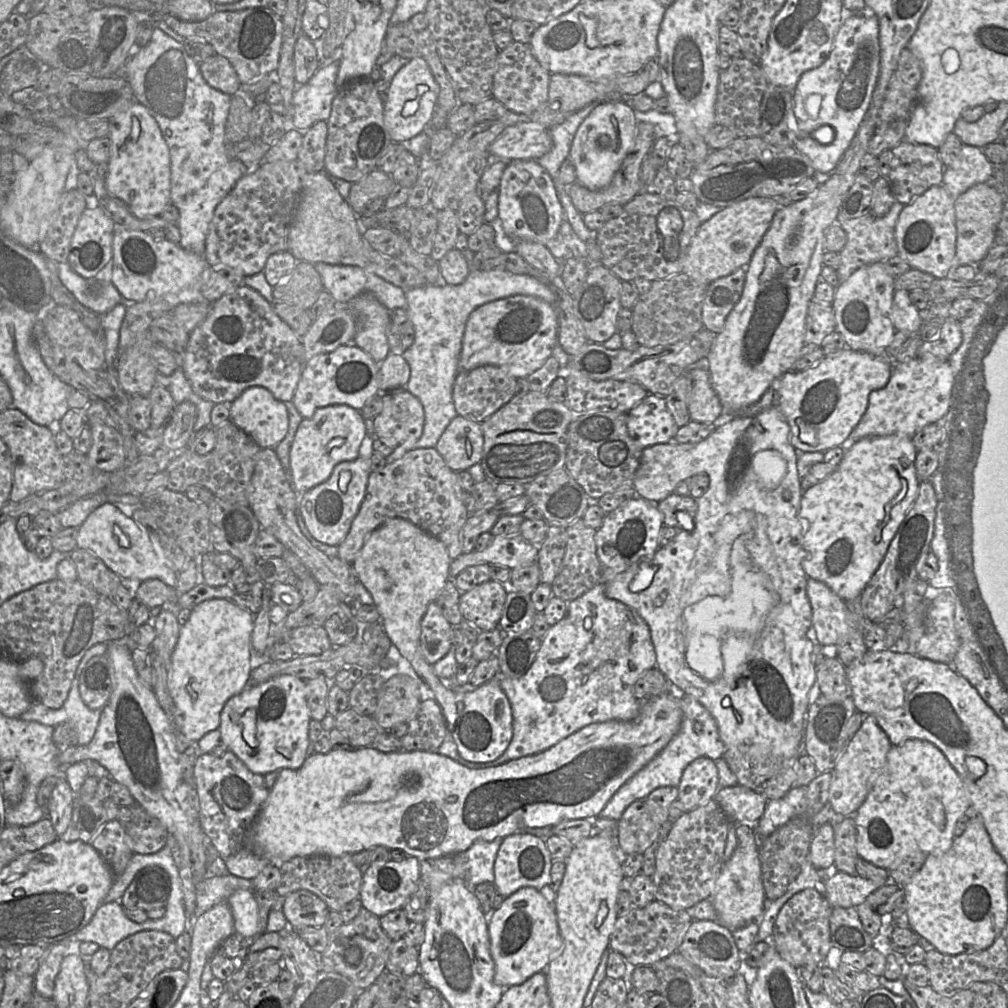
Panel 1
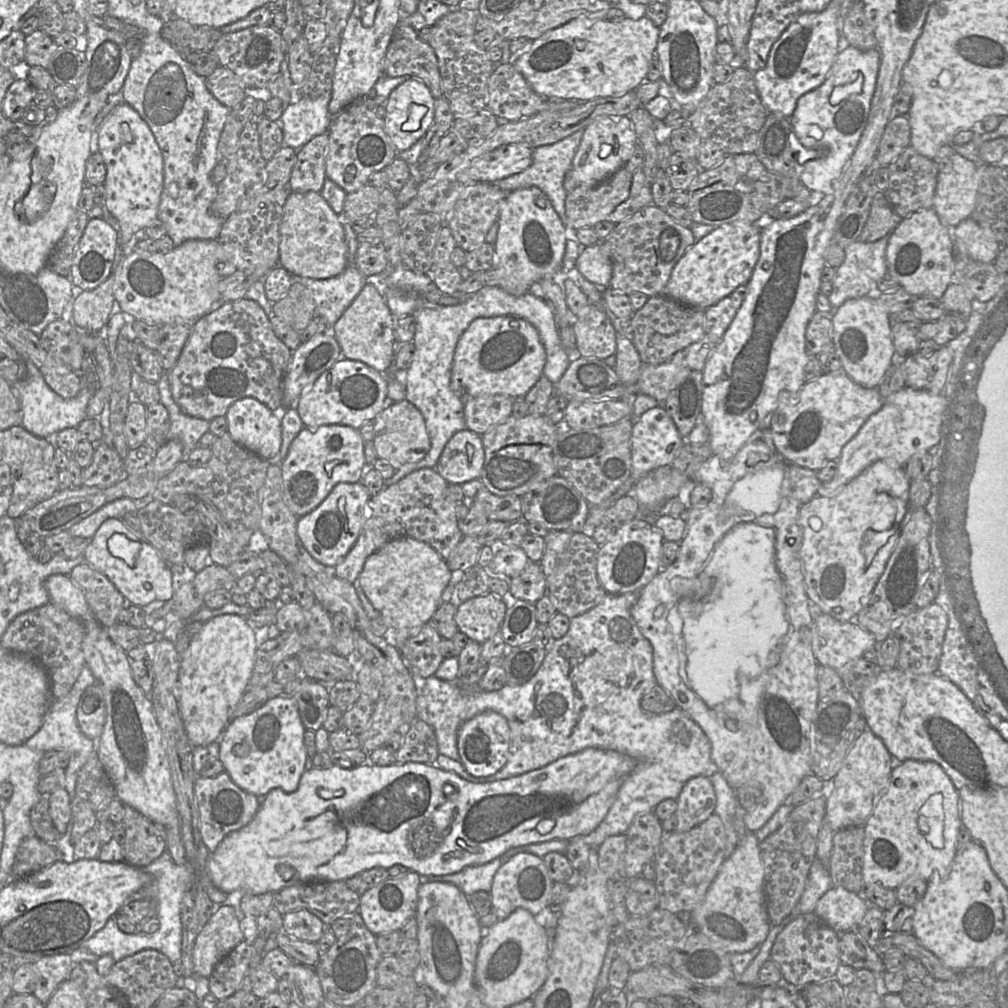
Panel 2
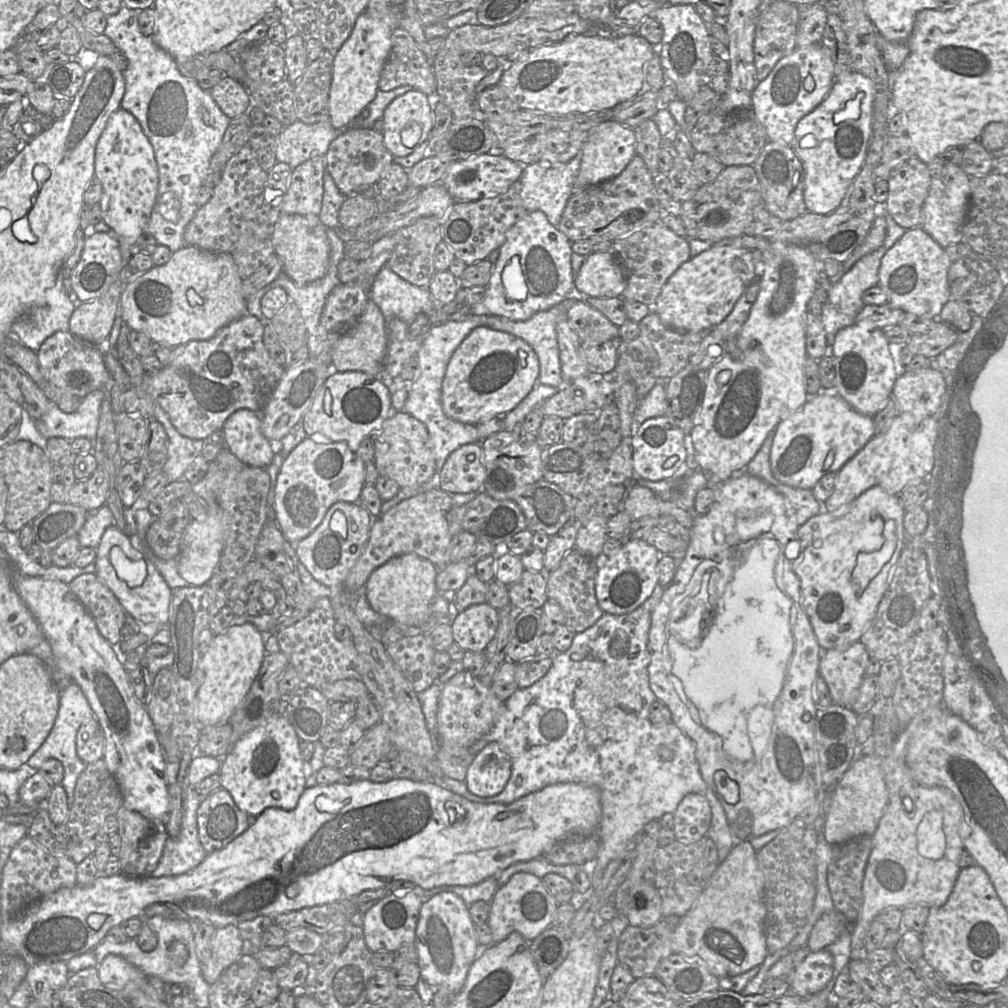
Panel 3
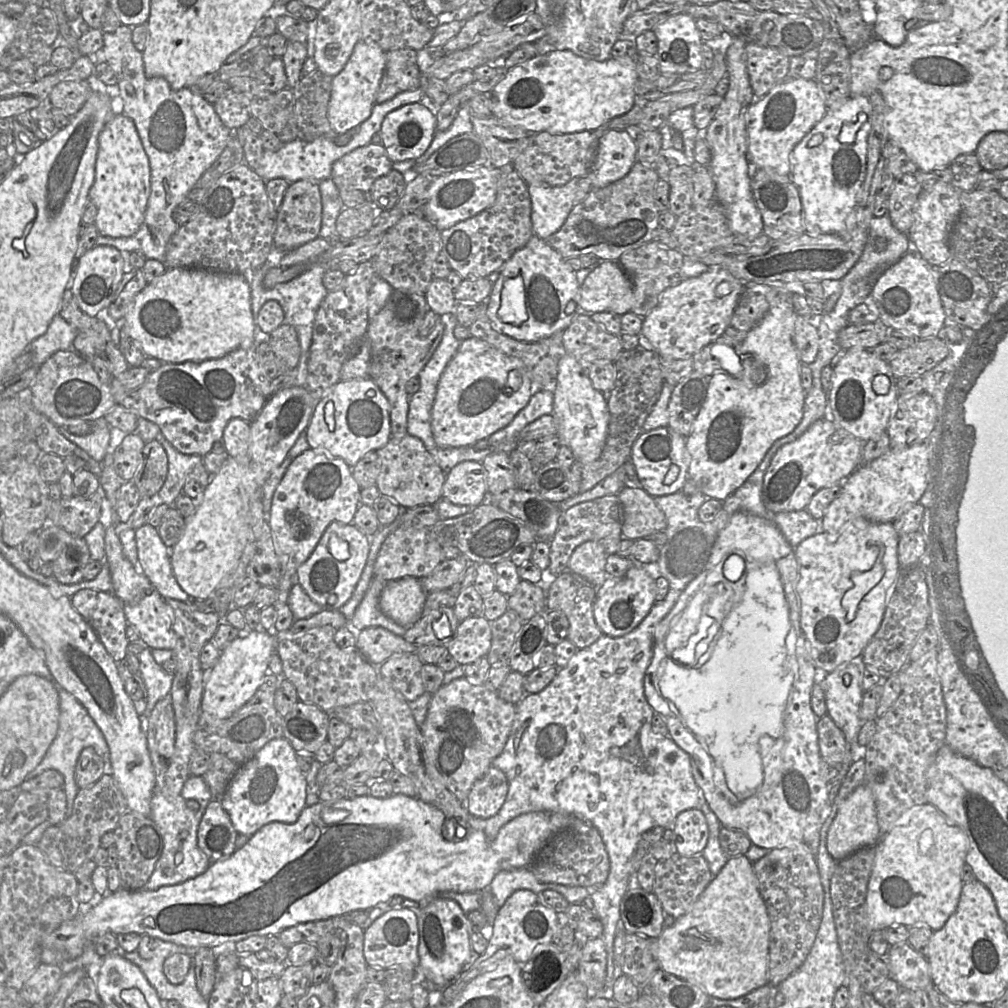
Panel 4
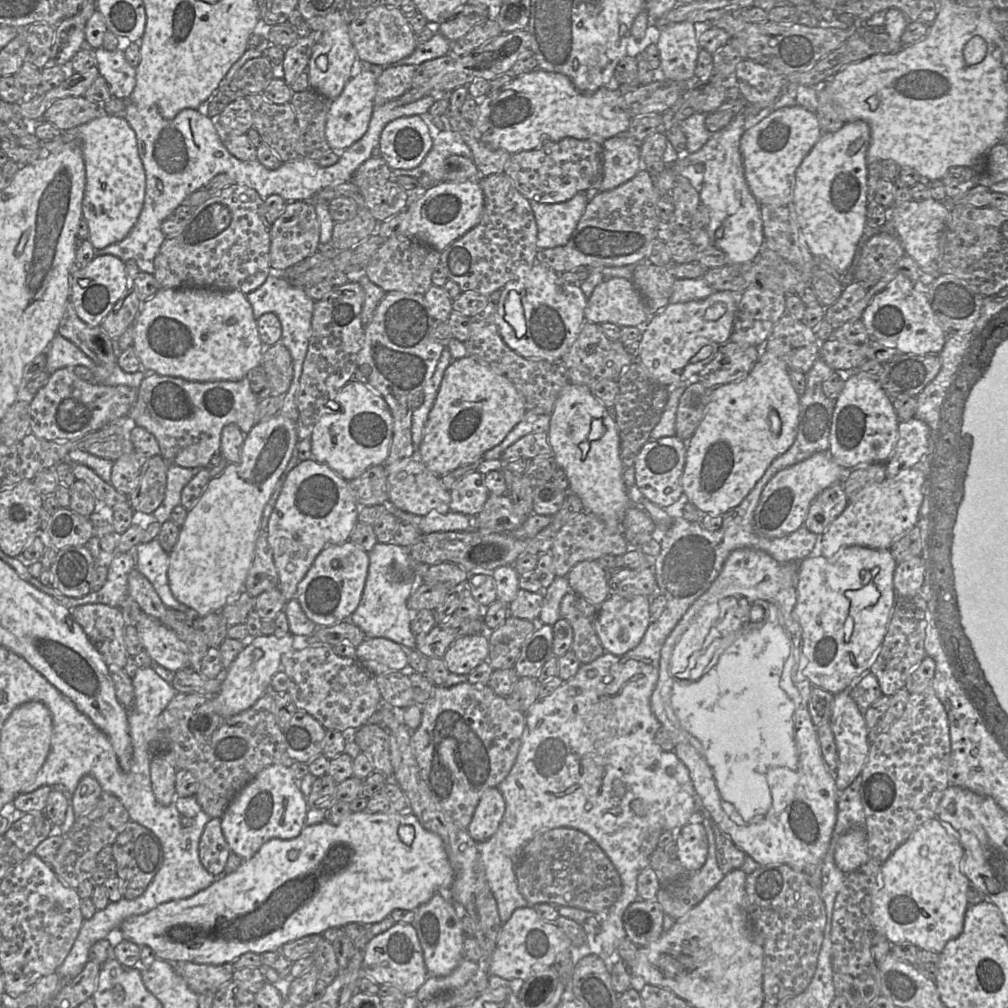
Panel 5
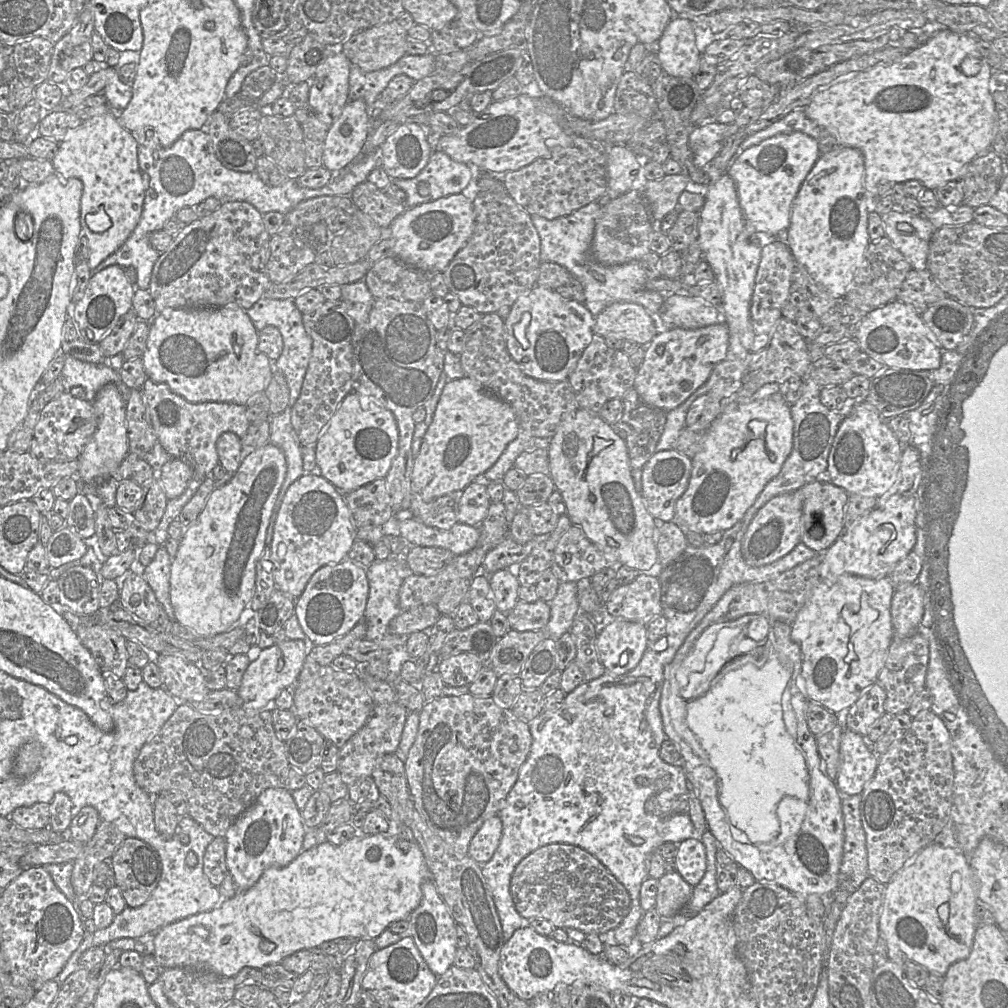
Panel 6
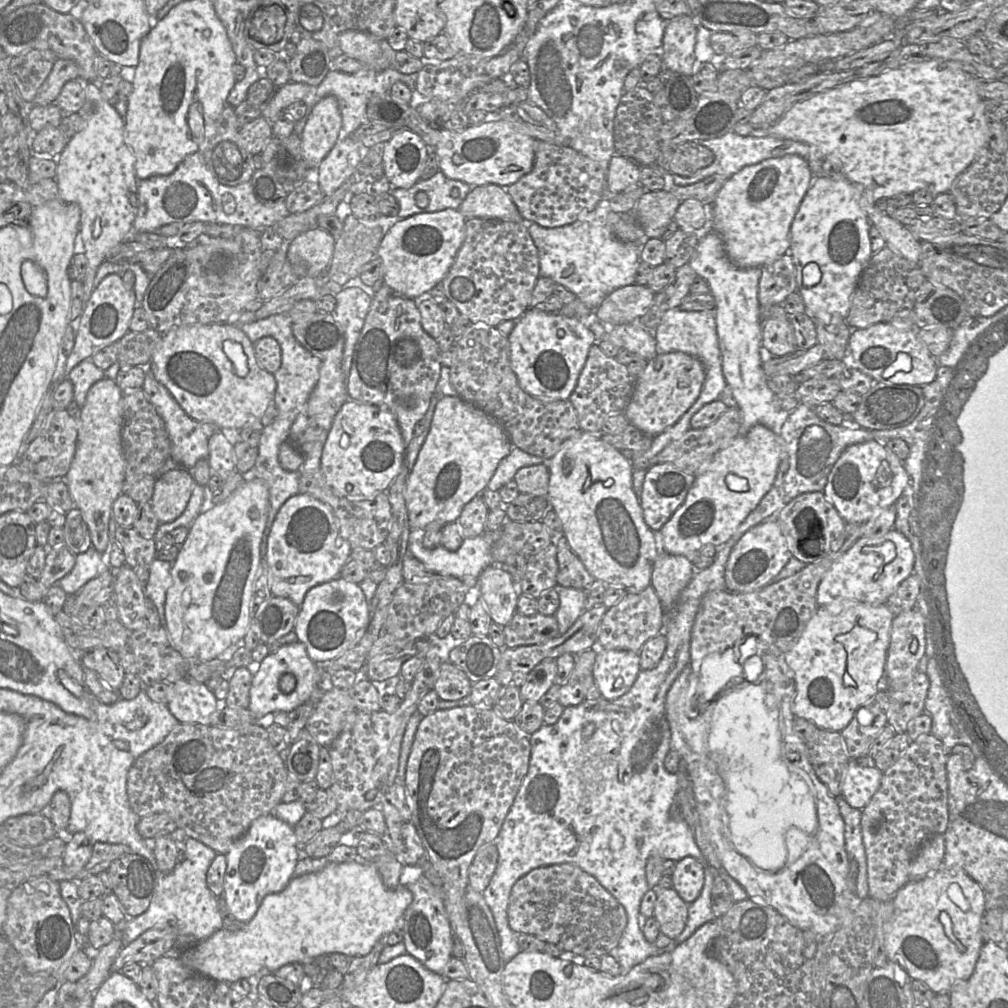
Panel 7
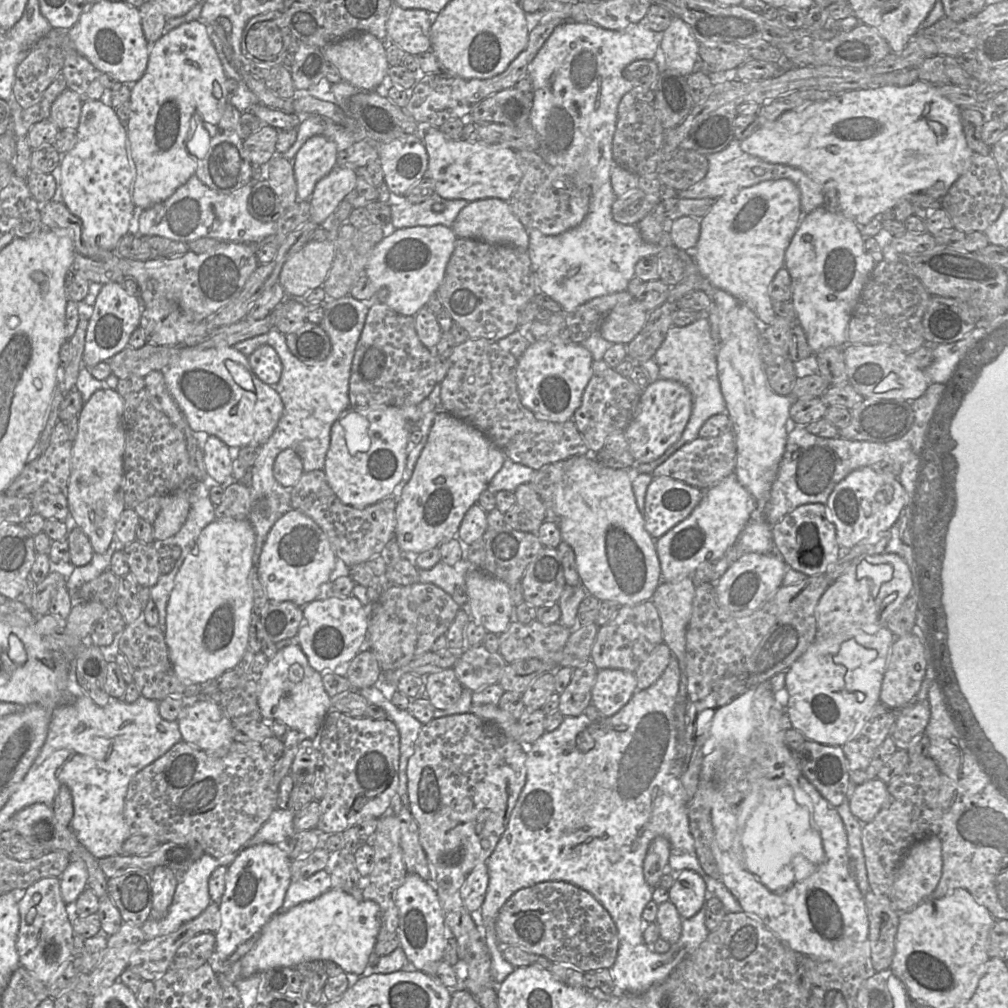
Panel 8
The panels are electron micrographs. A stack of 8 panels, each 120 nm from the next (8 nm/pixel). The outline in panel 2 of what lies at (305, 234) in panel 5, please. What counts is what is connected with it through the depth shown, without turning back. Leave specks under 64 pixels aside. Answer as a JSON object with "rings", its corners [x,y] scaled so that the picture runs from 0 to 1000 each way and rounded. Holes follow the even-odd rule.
{"rings":[[[325,132],[314,134],[295,149],[286,187],[288,190],[317,190],[323,177]]]}

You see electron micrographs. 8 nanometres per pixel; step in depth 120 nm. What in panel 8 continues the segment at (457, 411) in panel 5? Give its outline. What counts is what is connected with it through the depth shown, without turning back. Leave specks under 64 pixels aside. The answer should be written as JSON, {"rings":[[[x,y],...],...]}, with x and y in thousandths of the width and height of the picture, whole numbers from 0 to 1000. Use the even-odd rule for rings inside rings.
{"rings":[[[436,406],[427,426],[425,438],[393,500],[391,531],[400,551],[404,548],[417,550],[452,533],[461,509],[474,498],[476,490],[484,485],[485,479],[501,456],[501,450],[475,426]]]}

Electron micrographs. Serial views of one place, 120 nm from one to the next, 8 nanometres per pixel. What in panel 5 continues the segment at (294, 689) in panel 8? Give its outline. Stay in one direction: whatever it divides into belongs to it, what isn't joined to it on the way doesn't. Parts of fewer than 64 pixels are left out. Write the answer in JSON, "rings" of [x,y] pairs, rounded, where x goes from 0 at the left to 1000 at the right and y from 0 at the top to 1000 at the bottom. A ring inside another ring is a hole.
{"rings":[[[289,628],[281,633],[275,633],[272,629],[257,629],[243,635],[241,645],[219,672],[218,686],[210,692],[212,704],[222,711],[228,711],[250,701],[268,685],[270,672],[279,664],[279,653],[292,644],[291,638],[292,631]]]}

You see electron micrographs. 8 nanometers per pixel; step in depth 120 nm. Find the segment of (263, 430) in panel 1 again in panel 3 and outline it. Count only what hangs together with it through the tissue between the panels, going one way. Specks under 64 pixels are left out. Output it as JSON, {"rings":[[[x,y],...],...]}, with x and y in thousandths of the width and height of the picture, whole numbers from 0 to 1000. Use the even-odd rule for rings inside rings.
{"rings":[[[237,406],[221,422],[223,441],[241,459],[265,464],[273,448],[269,438],[261,432],[259,412],[247,406]]]}

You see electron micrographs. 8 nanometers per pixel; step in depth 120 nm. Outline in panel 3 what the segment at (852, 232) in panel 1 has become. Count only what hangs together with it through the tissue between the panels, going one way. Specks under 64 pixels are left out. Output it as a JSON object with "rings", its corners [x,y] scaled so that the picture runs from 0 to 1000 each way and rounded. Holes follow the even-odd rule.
{"rings":[[[869,201],[869,214],[870,213],[878,213],[879,215],[880,231],[877,241],[870,248],[853,256],[841,270],[839,270],[830,280],[826,281],[821,290],[821,298],[816,302],[816,309],[813,316],[819,328],[822,350],[829,331],[834,326],[848,321],[849,314],[857,304],[855,298],[856,292],[872,280],[872,267],[875,256],[899,229],[880,211],[878,203],[871,203]]]}

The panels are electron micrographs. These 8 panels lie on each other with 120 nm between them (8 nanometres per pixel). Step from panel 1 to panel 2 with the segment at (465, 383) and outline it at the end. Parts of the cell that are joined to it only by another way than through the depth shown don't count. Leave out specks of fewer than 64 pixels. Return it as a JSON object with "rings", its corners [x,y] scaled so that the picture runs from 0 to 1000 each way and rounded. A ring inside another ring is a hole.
{"rings":[[[478,392],[461,398],[463,425],[478,433],[508,412],[509,398],[500,392]]]}

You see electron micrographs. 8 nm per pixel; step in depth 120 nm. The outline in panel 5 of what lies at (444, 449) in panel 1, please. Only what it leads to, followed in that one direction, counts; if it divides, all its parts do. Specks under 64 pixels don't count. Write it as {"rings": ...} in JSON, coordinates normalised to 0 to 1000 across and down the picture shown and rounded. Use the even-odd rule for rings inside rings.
{"rings":[[[470,467],[461,471],[446,486],[446,506],[465,513],[473,512],[479,505],[486,488],[481,479],[481,471]]]}

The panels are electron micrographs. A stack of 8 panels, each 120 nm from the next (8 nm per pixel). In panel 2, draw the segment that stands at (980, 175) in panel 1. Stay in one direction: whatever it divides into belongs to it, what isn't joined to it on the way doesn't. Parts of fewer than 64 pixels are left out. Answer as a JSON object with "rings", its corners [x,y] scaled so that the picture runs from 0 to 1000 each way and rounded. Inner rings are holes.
{"rings":[[[947,151],[940,160],[930,164],[932,172],[926,197],[926,206],[934,220],[941,226],[946,226],[953,219],[963,215],[970,194],[970,165]]]}

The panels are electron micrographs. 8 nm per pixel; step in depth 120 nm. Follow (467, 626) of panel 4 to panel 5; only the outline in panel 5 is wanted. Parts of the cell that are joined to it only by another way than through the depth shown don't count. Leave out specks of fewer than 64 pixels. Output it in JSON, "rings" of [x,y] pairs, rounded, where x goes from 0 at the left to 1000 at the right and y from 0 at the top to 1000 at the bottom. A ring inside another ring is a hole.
{"rings":[[[484,628],[462,630],[454,633],[444,643],[439,654],[447,668],[464,671],[484,655],[485,647]]]}

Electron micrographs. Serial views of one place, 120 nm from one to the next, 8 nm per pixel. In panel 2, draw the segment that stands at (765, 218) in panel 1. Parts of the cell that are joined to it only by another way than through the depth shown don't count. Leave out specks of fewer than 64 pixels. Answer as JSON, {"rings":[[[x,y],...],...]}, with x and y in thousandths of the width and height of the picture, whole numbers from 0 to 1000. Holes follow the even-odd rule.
{"rings":[[[728,220],[708,226],[699,235],[689,239],[671,261],[658,292],[679,303],[696,308],[710,302],[745,277],[754,254],[754,231],[755,226],[741,220]]]}

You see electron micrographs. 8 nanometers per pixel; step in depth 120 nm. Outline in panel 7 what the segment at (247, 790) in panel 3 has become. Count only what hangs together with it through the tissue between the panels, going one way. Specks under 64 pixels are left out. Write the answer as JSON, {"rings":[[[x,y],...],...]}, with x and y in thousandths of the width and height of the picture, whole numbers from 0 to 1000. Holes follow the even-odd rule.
{"rings":[[[271,808],[254,812],[224,846],[224,866],[220,889],[226,909],[243,917],[254,907],[261,891],[283,882],[296,855],[296,835],[292,820]]]}

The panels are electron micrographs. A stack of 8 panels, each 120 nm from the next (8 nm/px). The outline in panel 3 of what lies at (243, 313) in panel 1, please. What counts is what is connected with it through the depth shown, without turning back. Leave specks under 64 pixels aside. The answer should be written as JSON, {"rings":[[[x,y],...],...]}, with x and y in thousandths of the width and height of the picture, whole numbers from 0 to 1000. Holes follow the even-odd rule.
{"rings":[[[245,311],[239,315],[227,320],[226,322],[218,326],[215,331],[207,337],[192,337],[172,345],[169,351],[169,359],[163,365],[153,371],[144,370],[141,375],[140,381],[135,384],[148,391],[153,398],[158,400],[161,406],[168,413],[171,422],[180,432],[186,435],[203,438],[211,429],[220,426],[225,415],[233,408],[237,406],[247,406],[251,409],[259,410],[261,405],[269,395],[278,376],[280,375],[284,364],[273,358],[263,345],[261,340],[262,324],[263,323],[256,315]]]}

